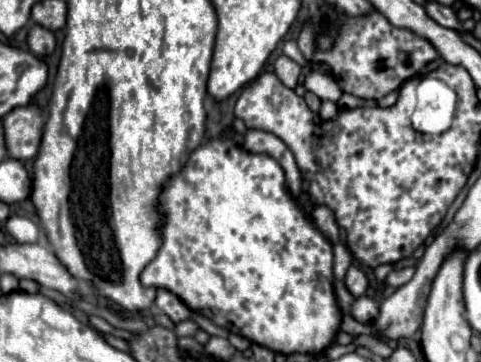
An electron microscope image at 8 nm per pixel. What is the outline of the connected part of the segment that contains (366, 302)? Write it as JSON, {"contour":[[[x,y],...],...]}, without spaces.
{"contour":[[[357,297],[351,305],[351,315],[355,321],[363,323],[363,325],[369,325],[373,323],[373,319],[377,319],[377,305],[373,299],[369,297]]]}

